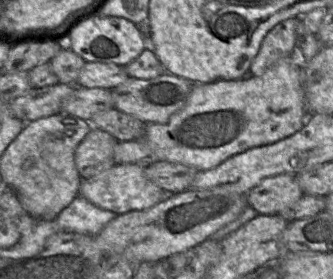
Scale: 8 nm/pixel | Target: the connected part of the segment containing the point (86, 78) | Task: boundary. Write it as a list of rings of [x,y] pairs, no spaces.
[[[86,62],[76,80],[77,87],[112,90],[129,78],[124,66],[100,62]]]

